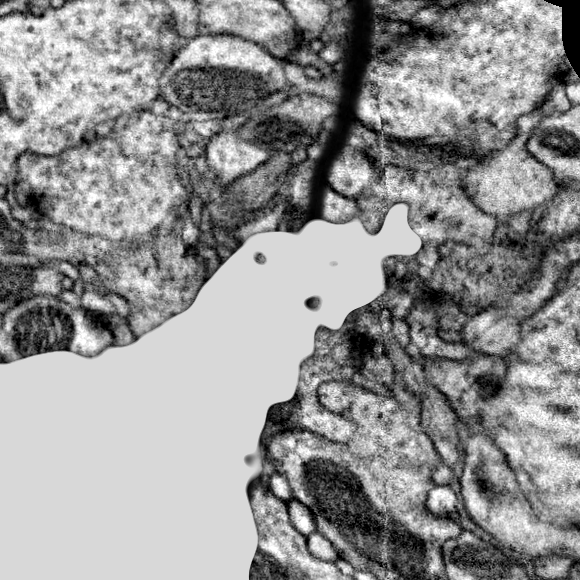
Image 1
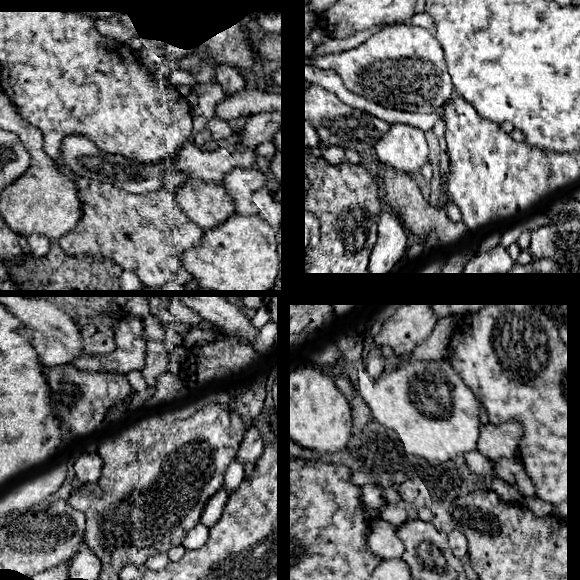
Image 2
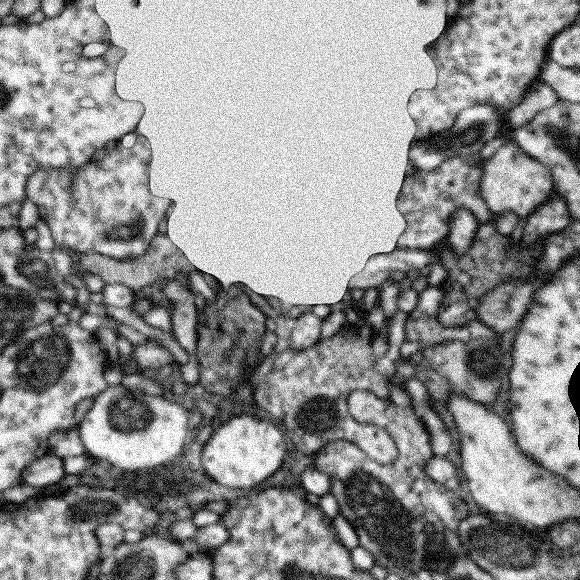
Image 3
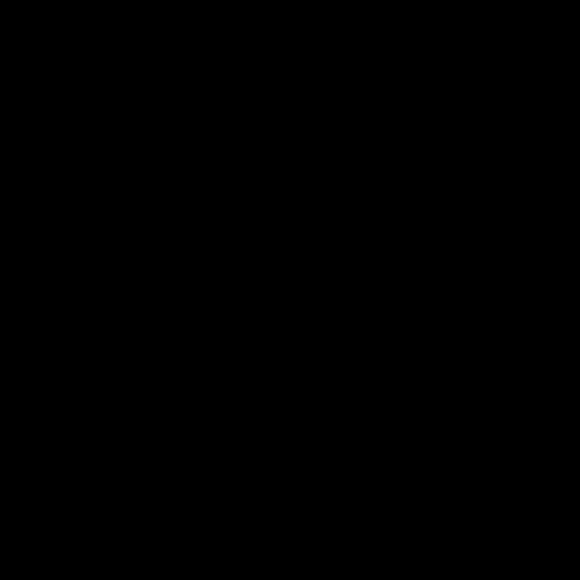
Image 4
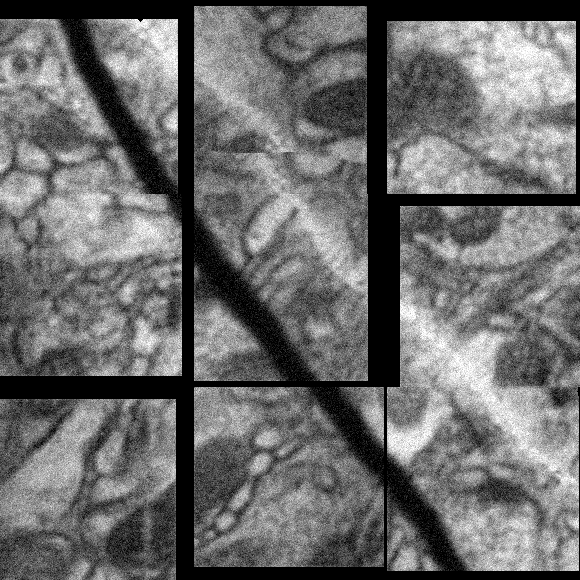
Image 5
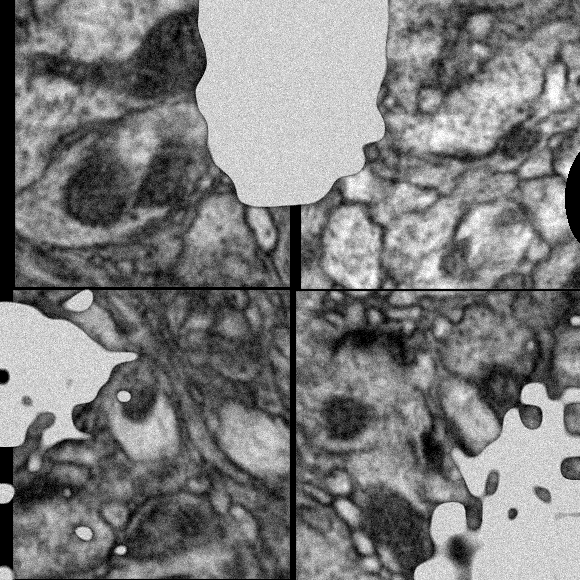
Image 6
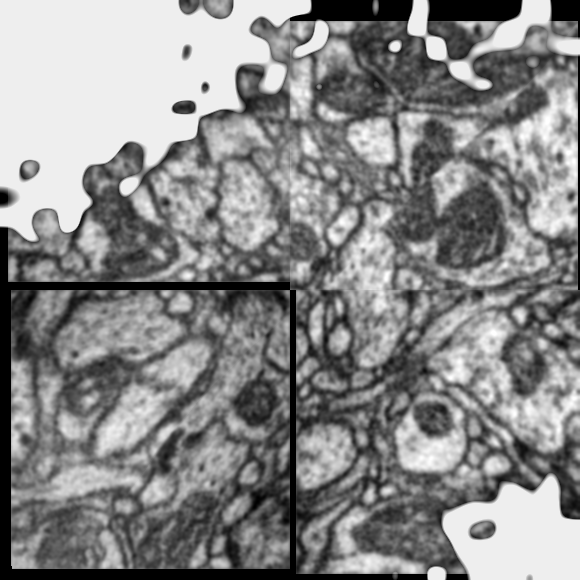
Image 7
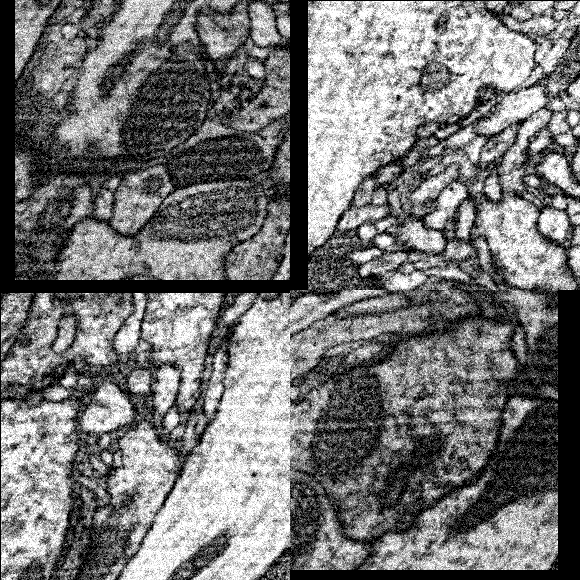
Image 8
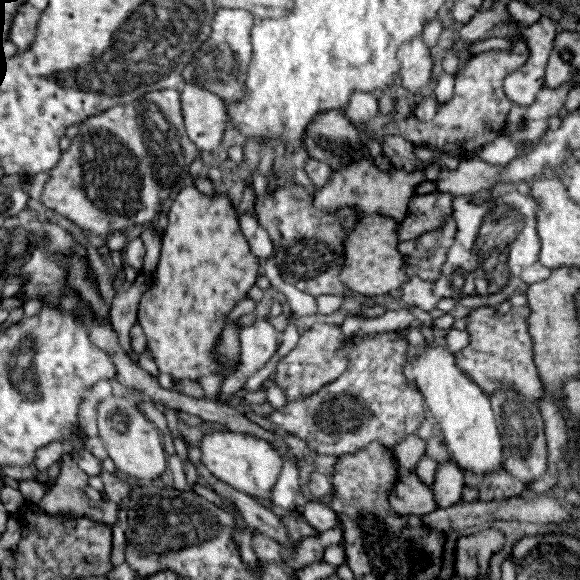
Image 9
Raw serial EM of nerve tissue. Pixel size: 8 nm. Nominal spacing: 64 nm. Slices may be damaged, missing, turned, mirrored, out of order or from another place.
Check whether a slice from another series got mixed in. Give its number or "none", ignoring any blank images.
8

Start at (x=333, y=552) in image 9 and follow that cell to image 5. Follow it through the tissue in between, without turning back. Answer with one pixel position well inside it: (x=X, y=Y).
(x=239, y=499)

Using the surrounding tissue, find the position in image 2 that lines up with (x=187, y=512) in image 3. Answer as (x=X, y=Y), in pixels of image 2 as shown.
(x=375, y=483)

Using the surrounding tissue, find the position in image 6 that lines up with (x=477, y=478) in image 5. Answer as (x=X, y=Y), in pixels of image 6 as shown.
(x=60, y=472)

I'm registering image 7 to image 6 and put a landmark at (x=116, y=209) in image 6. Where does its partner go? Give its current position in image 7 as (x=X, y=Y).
(x=453, y=250)

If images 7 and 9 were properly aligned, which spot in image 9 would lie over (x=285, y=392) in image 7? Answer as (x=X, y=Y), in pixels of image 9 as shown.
(x=299, y=407)

